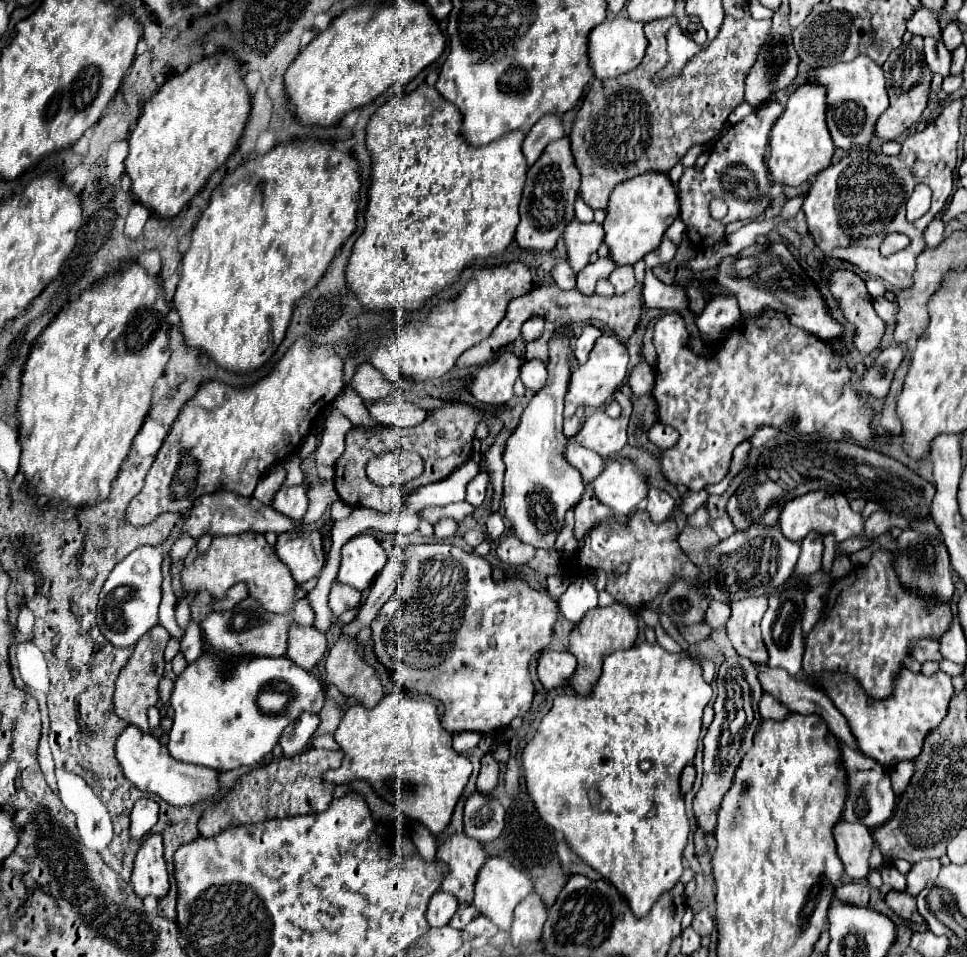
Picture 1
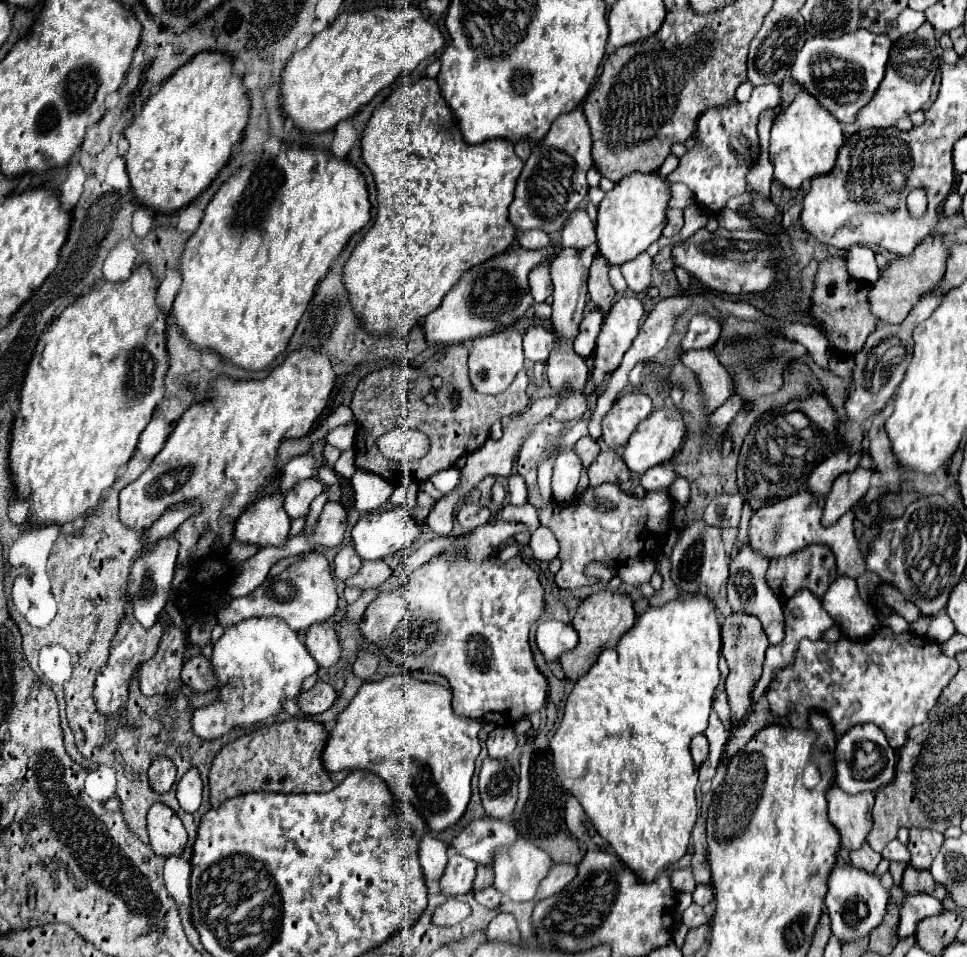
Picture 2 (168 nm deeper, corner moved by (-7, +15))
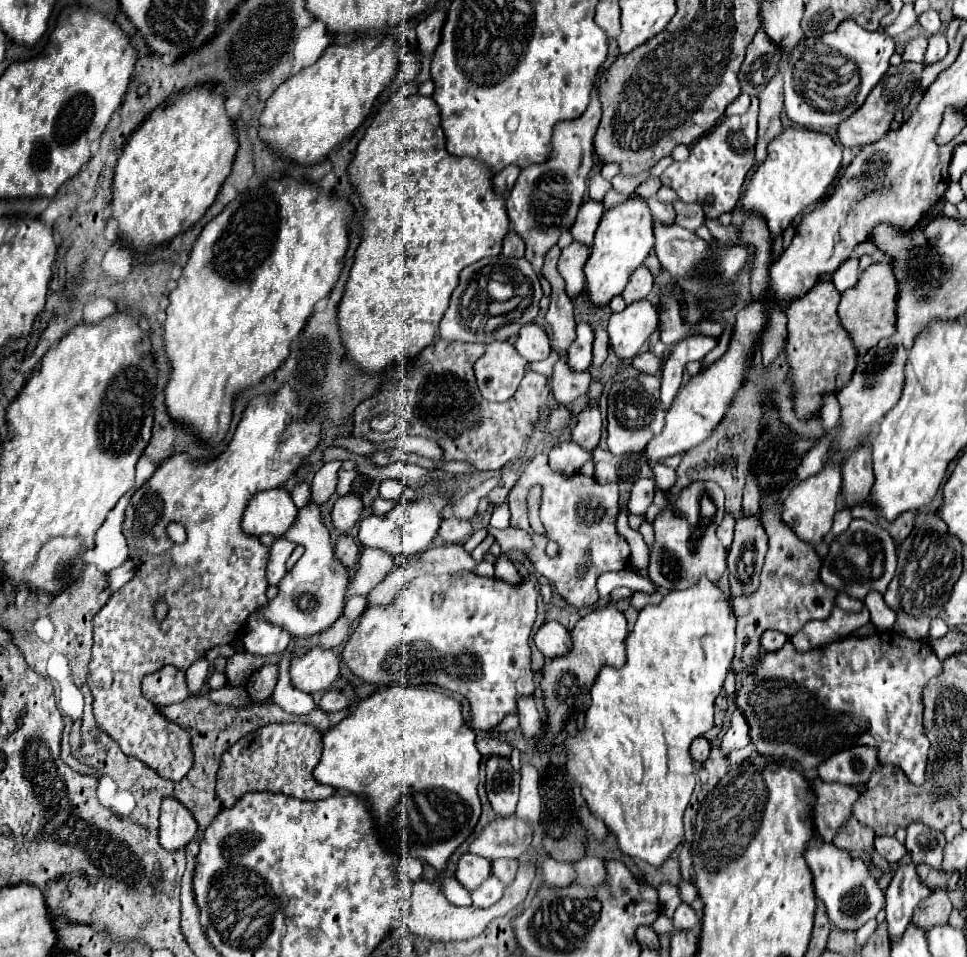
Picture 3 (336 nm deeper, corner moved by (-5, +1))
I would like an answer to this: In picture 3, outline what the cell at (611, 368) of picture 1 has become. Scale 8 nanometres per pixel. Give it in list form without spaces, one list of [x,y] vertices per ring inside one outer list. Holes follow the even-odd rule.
[[[634,302],[608,322],[610,348],[618,360],[632,360],[656,330],[658,310],[650,302]]]

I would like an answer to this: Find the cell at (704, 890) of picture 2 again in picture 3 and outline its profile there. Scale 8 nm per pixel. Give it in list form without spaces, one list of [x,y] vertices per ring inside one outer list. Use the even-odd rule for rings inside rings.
[[[682,882],[678,888],[680,888],[680,898],[682,898],[684,904],[690,906],[698,898],[698,890],[696,890],[696,886],[692,882]]]

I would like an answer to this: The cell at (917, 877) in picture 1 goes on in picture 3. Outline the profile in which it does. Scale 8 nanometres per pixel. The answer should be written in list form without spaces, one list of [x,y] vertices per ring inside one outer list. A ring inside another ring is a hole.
[[[910,824],[906,828],[906,850],[912,856],[912,864],[926,864],[930,868],[940,868],[942,848],[946,844],[944,834],[938,830],[928,830],[920,824]]]

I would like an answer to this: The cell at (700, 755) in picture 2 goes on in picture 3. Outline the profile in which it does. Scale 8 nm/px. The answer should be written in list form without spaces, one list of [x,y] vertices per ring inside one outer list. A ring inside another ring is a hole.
[[[698,738],[696,742],[692,742],[690,746],[690,756],[696,764],[704,764],[710,756],[710,742],[706,738]]]

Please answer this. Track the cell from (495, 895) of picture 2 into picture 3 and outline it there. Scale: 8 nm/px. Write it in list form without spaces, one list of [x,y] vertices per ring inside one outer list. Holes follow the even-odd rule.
[[[490,876],[480,888],[476,888],[472,892],[472,906],[476,906],[476,908],[490,908],[502,898],[502,894],[504,894],[502,882],[498,878]]]

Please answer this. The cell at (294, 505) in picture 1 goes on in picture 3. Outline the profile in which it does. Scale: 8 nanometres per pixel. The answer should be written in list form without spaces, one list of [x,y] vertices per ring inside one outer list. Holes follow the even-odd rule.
[[[308,502],[298,510],[296,522],[290,526],[286,540],[304,546],[302,558],[296,562],[292,570],[278,582],[278,594],[268,602],[264,610],[258,612],[258,618],[286,628],[294,638],[308,638],[328,630],[344,608],[344,590],[348,586],[348,572],[334,558],[328,530],[322,524],[320,508],[314,502]]]

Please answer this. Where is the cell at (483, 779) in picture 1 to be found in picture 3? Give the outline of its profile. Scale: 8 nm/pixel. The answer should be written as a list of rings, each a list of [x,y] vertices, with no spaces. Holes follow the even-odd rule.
[[[488,736],[488,738],[484,738],[484,740],[478,742],[478,752],[480,752],[484,758],[488,758],[488,756],[510,758],[512,748],[510,748],[506,742],[502,742],[500,738],[496,738],[496,736]]]

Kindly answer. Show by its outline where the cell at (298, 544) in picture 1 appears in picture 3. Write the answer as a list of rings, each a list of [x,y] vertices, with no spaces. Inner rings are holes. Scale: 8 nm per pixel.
[[[354,494],[340,496],[332,510],[332,524],[340,536],[348,534],[356,524],[356,520],[360,518],[360,514],[362,514],[362,500],[358,496]]]

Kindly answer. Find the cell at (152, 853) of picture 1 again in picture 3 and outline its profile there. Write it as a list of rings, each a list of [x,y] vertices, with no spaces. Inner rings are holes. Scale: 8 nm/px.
[[[162,800],[158,838],[164,850],[182,850],[196,836],[196,830],[198,824],[192,822],[192,814],[178,800]]]

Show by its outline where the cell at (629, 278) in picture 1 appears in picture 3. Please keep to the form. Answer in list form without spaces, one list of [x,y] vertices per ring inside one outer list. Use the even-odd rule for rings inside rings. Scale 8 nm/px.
[[[646,266],[636,268],[636,270],[634,270],[634,274],[630,276],[630,282],[628,282],[626,290],[622,292],[622,296],[624,296],[626,304],[644,300],[644,298],[652,292],[652,282],[654,282],[654,278],[652,278],[652,274],[648,272],[648,268],[646,268]]]

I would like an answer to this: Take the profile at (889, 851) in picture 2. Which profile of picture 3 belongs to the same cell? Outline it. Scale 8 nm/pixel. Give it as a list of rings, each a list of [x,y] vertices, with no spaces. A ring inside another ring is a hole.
[[[876,838],[874,846],[878,850],[878,854],[888,862],[888,864],[896,864],[904,858],[906,848],[902,844],[898,844],[896,838]]]

